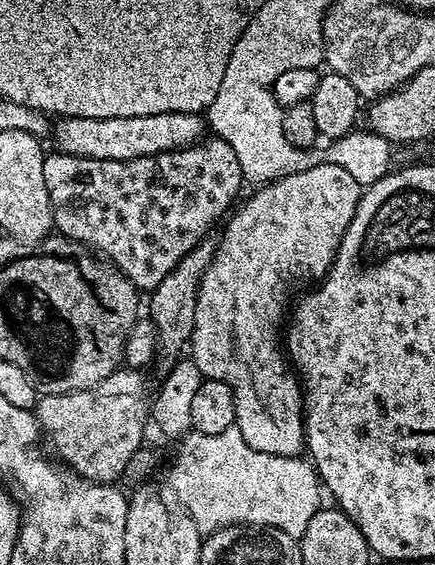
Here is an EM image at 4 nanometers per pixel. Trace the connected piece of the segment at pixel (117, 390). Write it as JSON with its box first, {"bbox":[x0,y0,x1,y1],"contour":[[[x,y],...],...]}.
{"bbox":[33,367,151,483],"contour":[[[121,367],[113,375],[109,375],[109,379],[101,379],[101,383],[97,387],[89,387],[88,389],[78,389],[72,393],[49,393],[38,398],[37,404],[33,410],[35,418],[39,421],[39,427],[45,441],[55,448],[54,456],[58,458],[62,464],[75,470],[79,476],[94,481],[96,483],[115,483],[123,477],[125,467],[129,463],[129,459],[133,459],[133,455],[144,444],[143,432],[146,431],[147,425],[149,429],[149,414],[151,411],[151,401],[149,400],[149,393],[147,397],[147,381],[142,377],[140,370],[135,367]]]}

